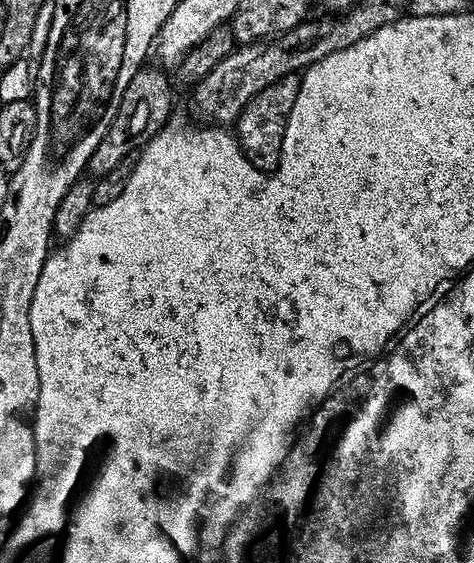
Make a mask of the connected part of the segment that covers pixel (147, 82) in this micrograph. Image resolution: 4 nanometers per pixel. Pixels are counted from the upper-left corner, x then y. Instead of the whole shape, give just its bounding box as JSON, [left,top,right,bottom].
[87,67,172,179]

